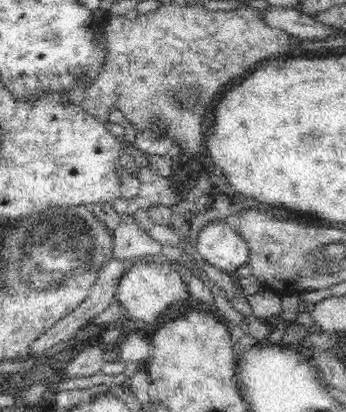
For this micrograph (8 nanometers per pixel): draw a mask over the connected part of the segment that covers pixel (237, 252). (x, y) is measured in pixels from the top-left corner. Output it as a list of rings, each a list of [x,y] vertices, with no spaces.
[[[224,219],[207,223],[200,230],[194,246],[204,261],[228,273],[248,261],[246,240]]]

